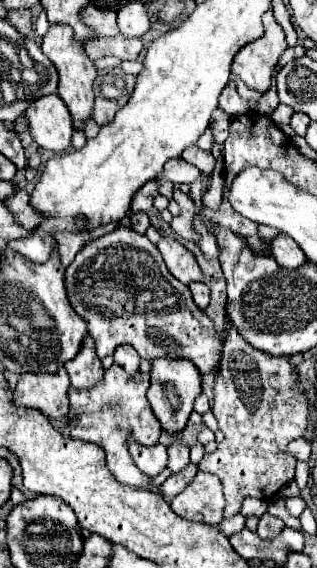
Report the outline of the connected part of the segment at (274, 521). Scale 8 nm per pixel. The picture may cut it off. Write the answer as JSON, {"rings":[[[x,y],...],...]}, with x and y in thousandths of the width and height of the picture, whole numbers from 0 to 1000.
{"rings":[[[836,903],[823,914],[817,914],[817,928],[811,928],[811,938],[830,945],[830,949],[855,949],[855,945],[874,945],[880,935],[893,935],[899,924],[880,910],[861,910],[855,903]]]}

